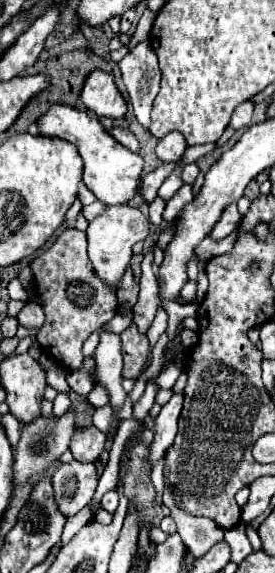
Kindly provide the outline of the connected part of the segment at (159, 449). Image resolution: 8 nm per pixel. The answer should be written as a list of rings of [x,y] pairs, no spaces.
[[[173,395],[167,405],[163,405],[161,413],[155,417],[155,427],[153,427],[153,443],[149,445],[147,453],[147,465],[153,469],[155,463],[159,463],[165,455],[165,451],[173,445],[175,433],[177,433],[177,419],[181,413],[183,405],[183,395]]]

